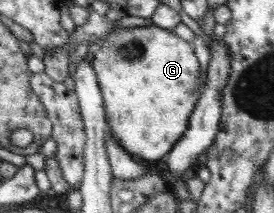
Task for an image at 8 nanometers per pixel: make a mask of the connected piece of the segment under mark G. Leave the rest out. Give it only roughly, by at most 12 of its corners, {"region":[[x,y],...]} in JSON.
{"region":[[152,25],[91,51],[107,132],[162,159],[200,98],[188,41]]}

